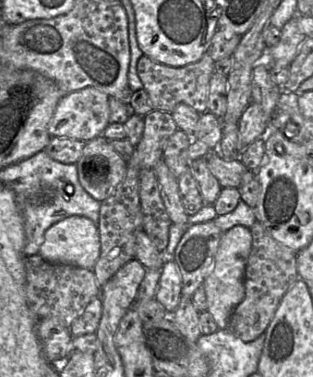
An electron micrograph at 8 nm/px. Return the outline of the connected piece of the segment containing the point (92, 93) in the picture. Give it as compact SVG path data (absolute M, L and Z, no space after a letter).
M85 87L58 101L47 129L51 136L87 142L103 133L109 116L109 96L95 87Z

